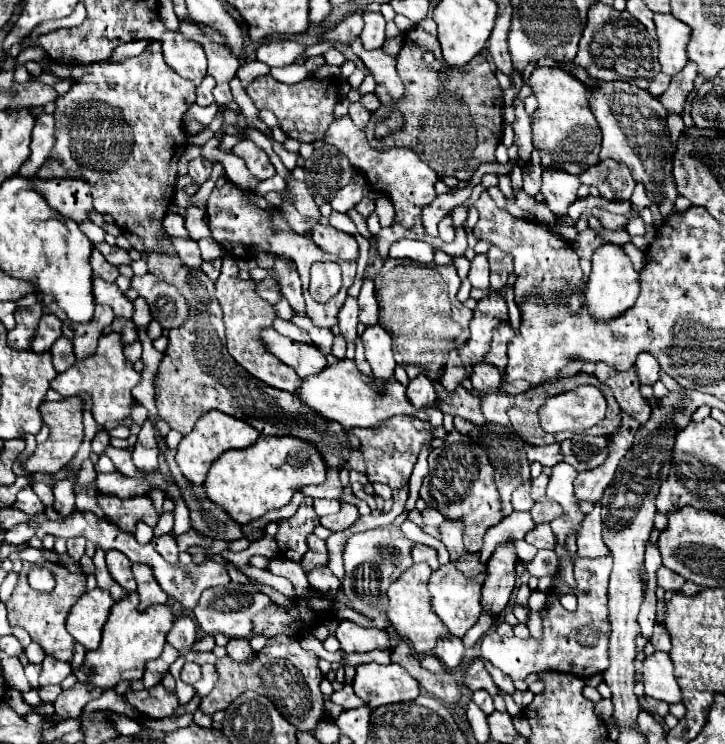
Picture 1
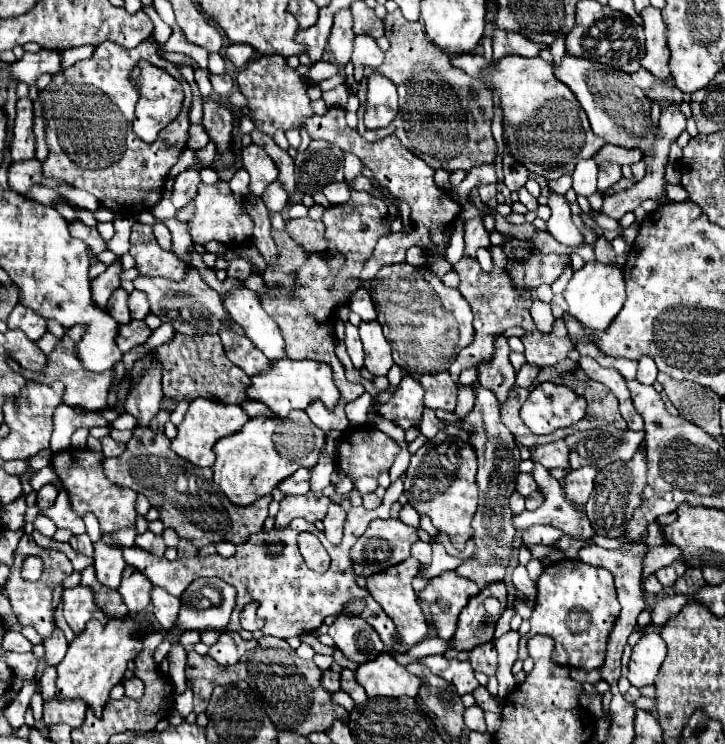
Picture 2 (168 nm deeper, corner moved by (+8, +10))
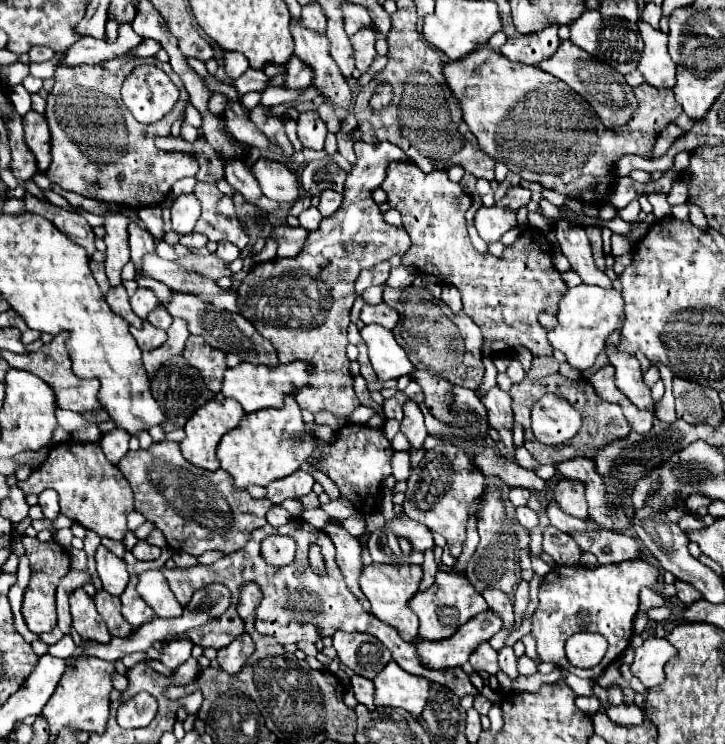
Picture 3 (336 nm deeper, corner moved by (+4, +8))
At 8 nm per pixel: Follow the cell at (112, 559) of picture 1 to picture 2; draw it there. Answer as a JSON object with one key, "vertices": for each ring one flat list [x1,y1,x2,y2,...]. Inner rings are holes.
{"vertices":[[102,540,94,542,94,568,96,578,102,586,108,586,116,590,122,580,122,572,126,568,126,562,122,558,122,550,106,546]]}

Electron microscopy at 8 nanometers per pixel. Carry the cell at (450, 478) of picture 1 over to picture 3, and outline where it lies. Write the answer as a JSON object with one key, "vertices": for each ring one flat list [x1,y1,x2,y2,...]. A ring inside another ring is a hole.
{"vertices":[[440,444,428,450,420,464,412,470,406,488,404,512,408,518,426,524,430,530,442,534,454,558,462,552,462,542,466,540,466,524,470,516,470,506,484,492,484,474,470,462,466,452,454,444]]}

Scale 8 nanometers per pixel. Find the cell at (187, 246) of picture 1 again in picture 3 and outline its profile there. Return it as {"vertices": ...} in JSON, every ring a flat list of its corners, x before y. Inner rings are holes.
{"vertices":[[144,206,138,210,138,216,144,222,146,230,156,240,164,240,164,220,162,220,162,208,160,206]]}

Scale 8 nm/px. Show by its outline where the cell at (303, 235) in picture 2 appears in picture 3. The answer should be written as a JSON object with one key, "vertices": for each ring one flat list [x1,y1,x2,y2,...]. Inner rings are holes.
{"vertices":[[282,224,282,226,276,226,272,230,272,236,278,238,278,258,292,258,296,254,300,254,306,238,308,238,308,230,302,228,302,226,288,226,288,224]]}

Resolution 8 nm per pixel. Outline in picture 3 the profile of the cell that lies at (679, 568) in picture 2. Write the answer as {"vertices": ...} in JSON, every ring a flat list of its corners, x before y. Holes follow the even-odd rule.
{"vertices":[[676,578,676,580,674,580,674,586,676,586,676,596,678,596,684,604,690,604,690,602,702,598,702,594,700,594,690,582,684,582,684,580]]}

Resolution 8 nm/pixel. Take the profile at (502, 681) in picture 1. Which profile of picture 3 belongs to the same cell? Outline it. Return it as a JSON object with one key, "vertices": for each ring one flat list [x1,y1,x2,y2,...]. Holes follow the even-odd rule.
{"vertices":[[488,642,480,644,480,646,472,652,470,664,472,664,472,668,474,668,476,672,486,672,486,674,490,674,490,676,494,676,494,674,500,670,500,668,498,668,498,652,496,652]]}

